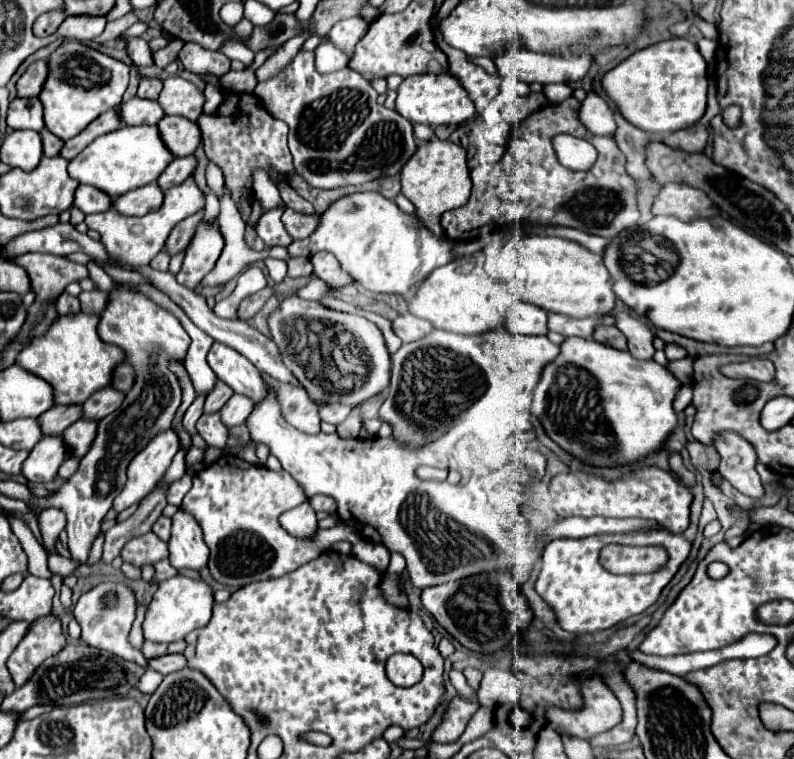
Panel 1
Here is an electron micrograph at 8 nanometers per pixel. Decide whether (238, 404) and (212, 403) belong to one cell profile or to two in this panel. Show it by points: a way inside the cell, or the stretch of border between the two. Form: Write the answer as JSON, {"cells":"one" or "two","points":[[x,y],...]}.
{"cells":"two","points":[[219,412],[222,411],[222,408],[225,406],[225,403],[227,403],[227,401],[231,399],[234,393]]}

